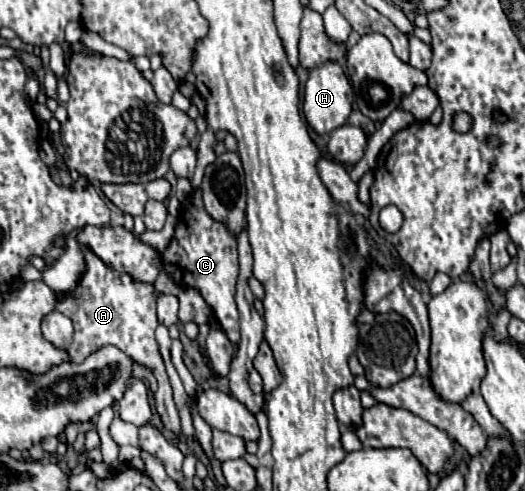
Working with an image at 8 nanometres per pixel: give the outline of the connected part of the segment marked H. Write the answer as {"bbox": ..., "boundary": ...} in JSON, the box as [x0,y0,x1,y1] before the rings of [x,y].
{"bbox":[304,61,354,135],"boundary":[[[326,61],[322,67],[312,69],[310,77],[306,81],[306,87],[304,87],[304,115],[306,115],[308,125],[318,135],[326,135],[326,133],[332,133],[334,129],[342,127],[350,117],[352,97],[354,97],[354,91],[350,87],[350,81],[346,79],[346,75],[338,63]]]}

